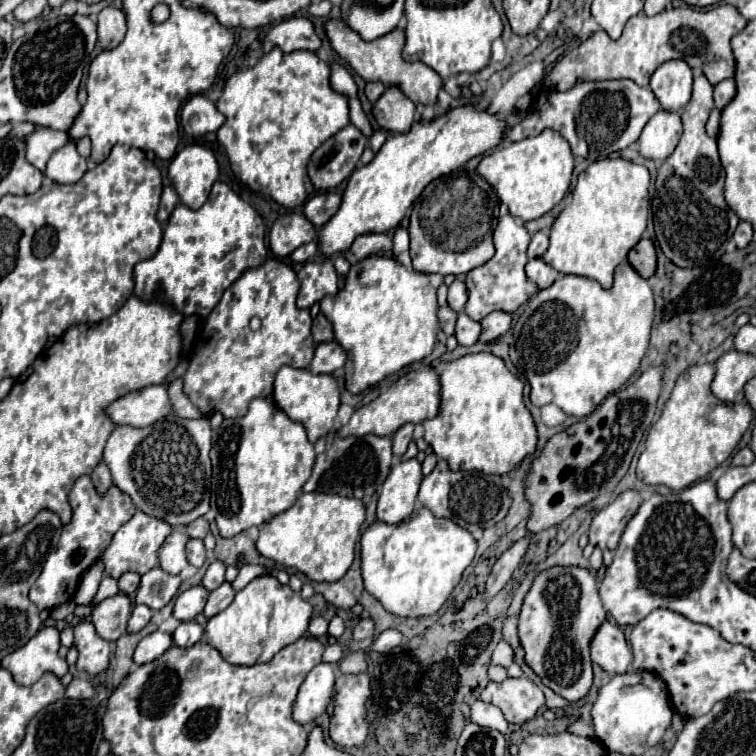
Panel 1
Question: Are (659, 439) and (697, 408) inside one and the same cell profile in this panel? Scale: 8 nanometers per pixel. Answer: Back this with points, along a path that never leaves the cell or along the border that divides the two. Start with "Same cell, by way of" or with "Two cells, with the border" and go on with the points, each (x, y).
Same cell, by way of (680, 426)

